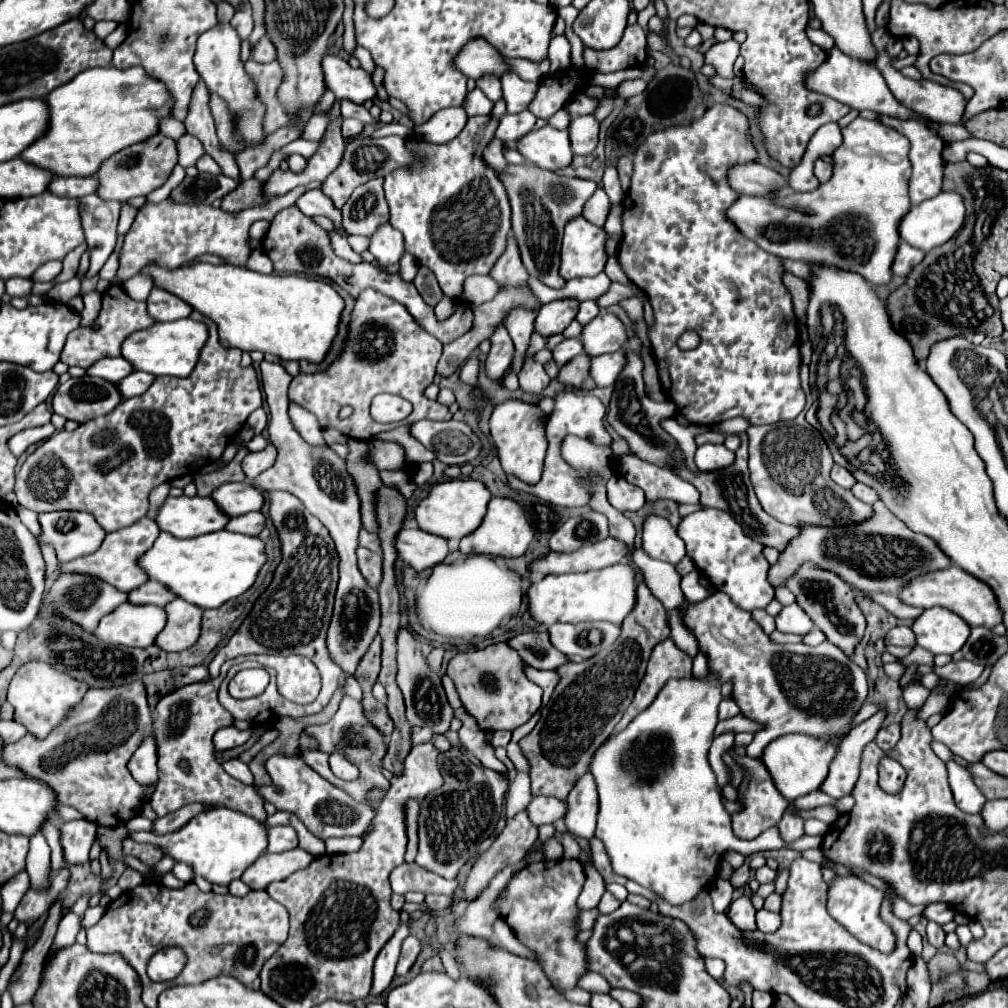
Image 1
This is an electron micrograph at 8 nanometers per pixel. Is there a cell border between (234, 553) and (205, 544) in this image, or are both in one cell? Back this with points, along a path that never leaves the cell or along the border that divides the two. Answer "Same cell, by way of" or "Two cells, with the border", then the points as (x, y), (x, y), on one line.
Same cell, by way of (219, 544)

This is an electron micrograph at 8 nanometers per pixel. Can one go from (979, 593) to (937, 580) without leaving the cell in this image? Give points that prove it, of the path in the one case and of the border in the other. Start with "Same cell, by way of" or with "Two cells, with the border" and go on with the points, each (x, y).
Same cell, by way of (956, 596)

